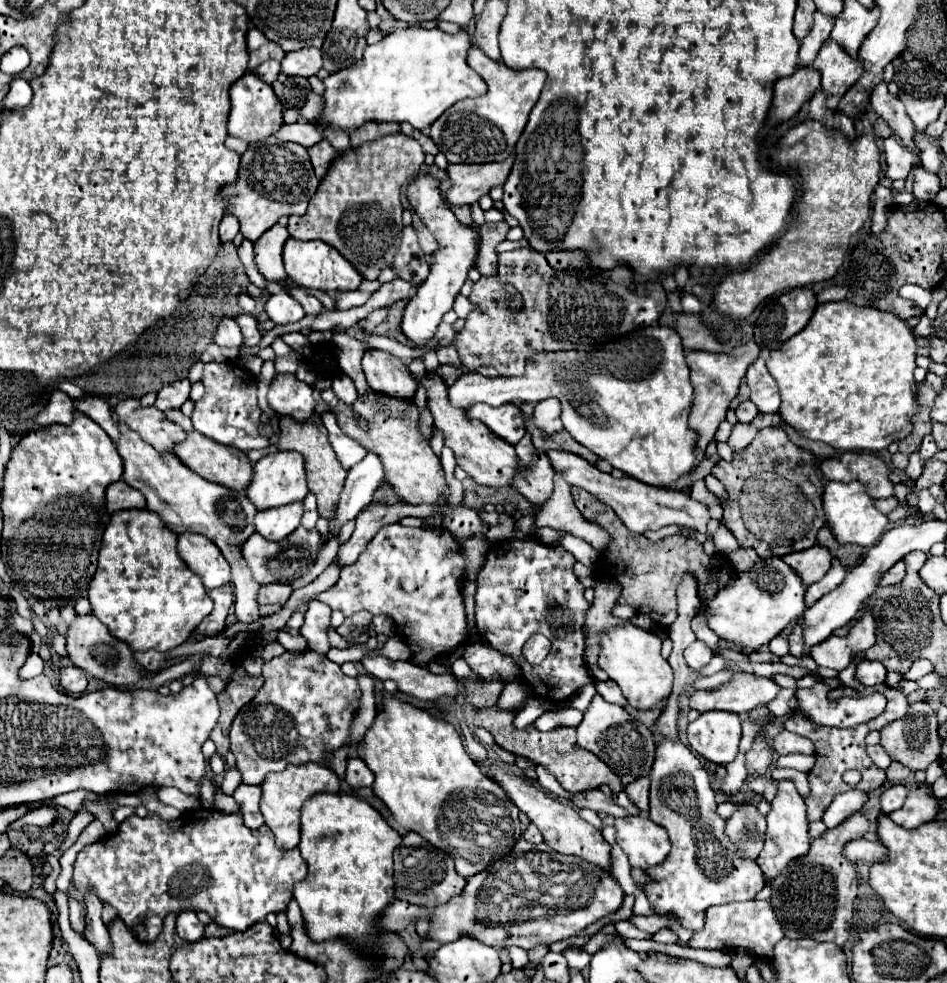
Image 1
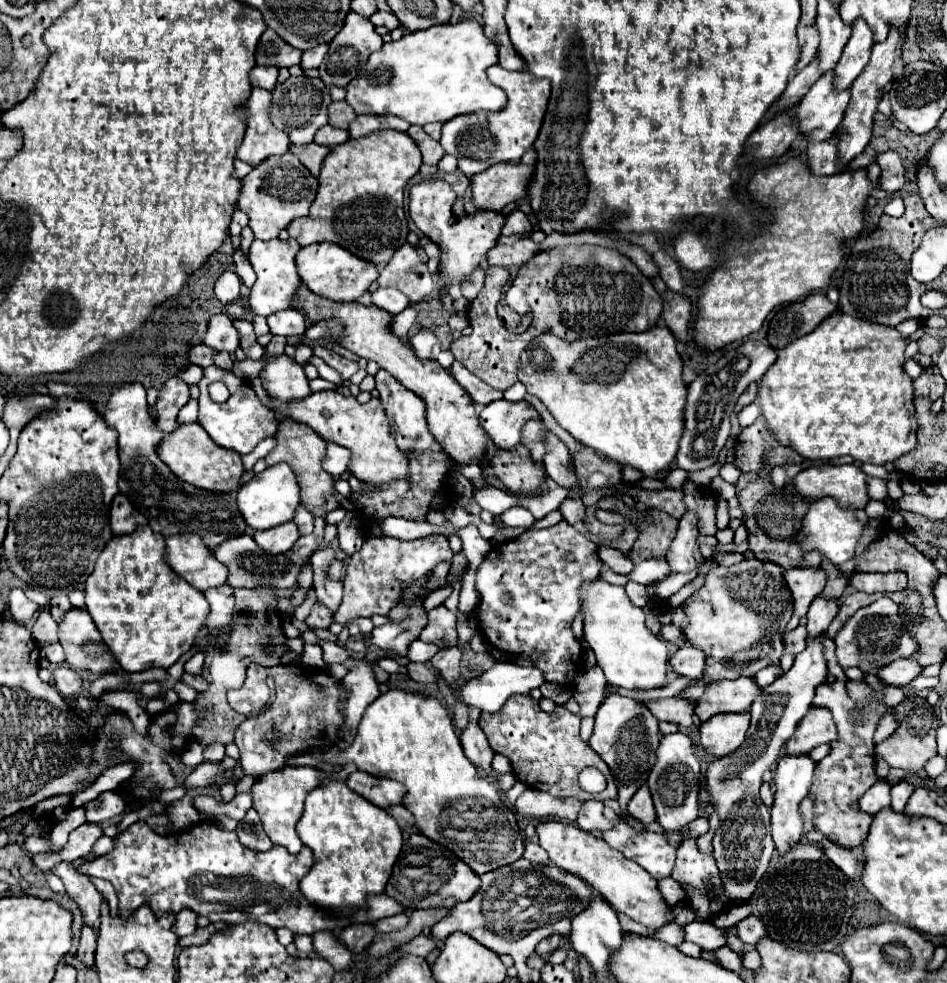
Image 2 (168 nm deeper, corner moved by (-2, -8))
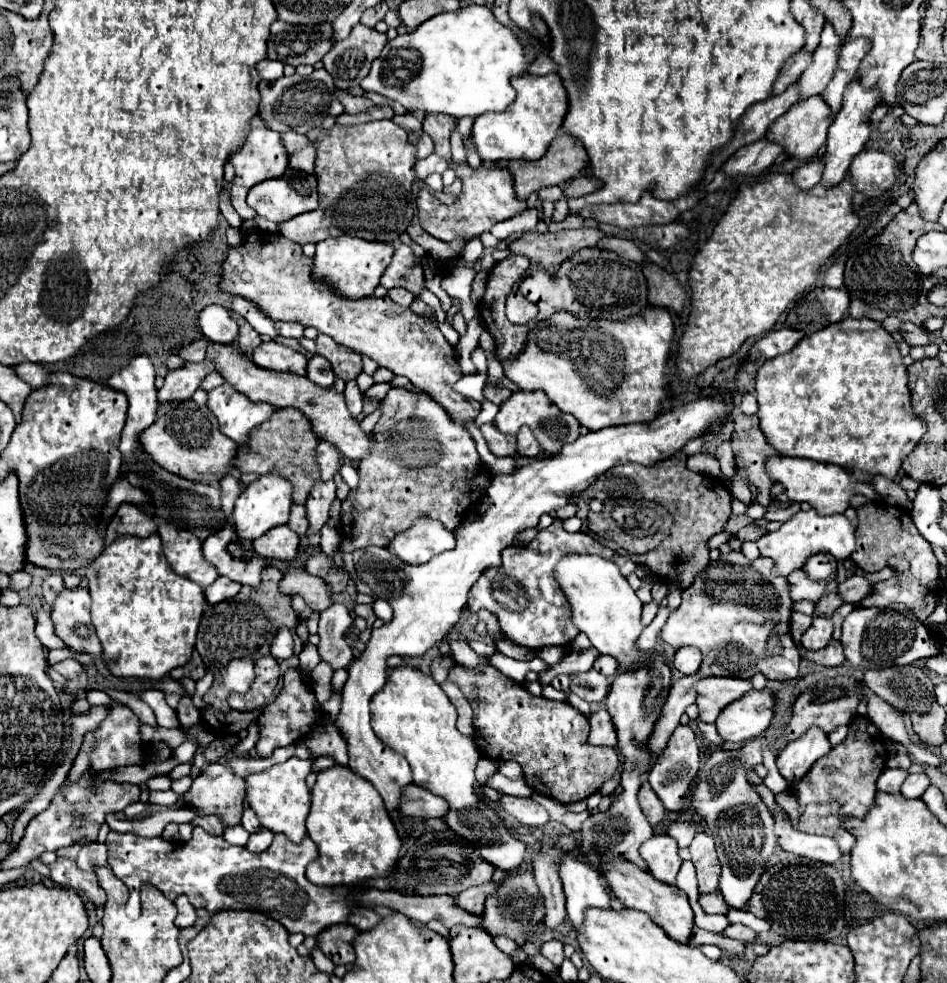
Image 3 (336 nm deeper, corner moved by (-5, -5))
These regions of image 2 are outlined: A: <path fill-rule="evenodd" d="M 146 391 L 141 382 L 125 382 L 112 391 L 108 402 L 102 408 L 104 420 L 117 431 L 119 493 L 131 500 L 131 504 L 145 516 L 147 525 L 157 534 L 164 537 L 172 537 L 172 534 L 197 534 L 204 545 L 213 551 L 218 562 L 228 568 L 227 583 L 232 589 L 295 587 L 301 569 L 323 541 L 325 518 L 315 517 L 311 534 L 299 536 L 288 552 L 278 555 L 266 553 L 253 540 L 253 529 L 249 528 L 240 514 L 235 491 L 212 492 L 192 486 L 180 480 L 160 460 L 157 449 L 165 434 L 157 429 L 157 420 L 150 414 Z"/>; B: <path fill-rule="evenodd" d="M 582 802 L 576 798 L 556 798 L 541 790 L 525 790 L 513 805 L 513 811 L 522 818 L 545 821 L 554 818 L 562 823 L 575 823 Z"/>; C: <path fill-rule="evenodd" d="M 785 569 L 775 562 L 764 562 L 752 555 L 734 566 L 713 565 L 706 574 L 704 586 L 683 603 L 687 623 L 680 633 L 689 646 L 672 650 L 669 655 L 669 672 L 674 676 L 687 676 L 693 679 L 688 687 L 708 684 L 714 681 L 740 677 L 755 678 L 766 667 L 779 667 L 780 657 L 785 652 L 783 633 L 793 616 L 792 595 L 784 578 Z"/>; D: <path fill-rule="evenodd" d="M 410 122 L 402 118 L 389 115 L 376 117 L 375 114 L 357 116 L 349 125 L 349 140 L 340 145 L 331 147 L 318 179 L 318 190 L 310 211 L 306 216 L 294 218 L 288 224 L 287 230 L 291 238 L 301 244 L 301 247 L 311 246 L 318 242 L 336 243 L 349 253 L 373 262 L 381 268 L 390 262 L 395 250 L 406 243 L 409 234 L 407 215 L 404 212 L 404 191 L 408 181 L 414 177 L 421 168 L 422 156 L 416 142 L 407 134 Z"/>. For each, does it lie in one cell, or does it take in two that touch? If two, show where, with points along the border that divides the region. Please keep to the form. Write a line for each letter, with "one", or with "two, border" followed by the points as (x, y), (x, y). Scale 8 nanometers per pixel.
A: two, border (252, 535), (241, 533), (230, 537), (219, 543), (212, 550)
B: one
C: two, border (689, 645), (699, 649), (705, 658), (701, 675), (693, 680)
D: two, border (406, 132), (393, 128), (382, 128), (362, 137), (349, 137)

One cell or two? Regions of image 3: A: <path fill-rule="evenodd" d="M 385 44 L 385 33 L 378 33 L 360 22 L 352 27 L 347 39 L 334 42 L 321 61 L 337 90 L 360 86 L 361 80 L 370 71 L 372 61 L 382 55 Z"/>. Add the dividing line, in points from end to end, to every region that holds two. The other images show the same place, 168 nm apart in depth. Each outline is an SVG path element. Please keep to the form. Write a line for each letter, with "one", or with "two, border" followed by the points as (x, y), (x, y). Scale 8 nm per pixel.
A: one

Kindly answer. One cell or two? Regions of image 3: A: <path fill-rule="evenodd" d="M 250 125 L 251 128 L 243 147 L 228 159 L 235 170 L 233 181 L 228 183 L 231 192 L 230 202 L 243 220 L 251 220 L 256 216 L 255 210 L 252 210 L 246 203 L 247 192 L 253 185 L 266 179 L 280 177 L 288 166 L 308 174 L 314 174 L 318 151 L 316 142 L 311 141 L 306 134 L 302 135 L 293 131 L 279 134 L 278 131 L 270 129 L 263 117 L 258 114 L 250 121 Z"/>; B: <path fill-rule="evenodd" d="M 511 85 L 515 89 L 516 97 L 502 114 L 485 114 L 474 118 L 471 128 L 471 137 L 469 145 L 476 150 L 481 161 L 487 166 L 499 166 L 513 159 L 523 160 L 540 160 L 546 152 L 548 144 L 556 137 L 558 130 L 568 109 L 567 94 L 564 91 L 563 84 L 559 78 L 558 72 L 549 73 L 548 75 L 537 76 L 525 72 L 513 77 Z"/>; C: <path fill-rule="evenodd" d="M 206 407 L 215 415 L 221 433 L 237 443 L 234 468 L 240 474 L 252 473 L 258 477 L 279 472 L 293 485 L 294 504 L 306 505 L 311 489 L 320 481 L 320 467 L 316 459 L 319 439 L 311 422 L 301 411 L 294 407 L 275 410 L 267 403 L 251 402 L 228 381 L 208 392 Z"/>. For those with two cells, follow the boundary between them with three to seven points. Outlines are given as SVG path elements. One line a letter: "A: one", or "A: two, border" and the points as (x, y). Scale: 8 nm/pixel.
A: two, border (282, 134), (281, 138), (288, 152), (289, 165)
B: one
C: two, border (275, 410), (267, 420), (250, 434), (248, 441), (238, 446)

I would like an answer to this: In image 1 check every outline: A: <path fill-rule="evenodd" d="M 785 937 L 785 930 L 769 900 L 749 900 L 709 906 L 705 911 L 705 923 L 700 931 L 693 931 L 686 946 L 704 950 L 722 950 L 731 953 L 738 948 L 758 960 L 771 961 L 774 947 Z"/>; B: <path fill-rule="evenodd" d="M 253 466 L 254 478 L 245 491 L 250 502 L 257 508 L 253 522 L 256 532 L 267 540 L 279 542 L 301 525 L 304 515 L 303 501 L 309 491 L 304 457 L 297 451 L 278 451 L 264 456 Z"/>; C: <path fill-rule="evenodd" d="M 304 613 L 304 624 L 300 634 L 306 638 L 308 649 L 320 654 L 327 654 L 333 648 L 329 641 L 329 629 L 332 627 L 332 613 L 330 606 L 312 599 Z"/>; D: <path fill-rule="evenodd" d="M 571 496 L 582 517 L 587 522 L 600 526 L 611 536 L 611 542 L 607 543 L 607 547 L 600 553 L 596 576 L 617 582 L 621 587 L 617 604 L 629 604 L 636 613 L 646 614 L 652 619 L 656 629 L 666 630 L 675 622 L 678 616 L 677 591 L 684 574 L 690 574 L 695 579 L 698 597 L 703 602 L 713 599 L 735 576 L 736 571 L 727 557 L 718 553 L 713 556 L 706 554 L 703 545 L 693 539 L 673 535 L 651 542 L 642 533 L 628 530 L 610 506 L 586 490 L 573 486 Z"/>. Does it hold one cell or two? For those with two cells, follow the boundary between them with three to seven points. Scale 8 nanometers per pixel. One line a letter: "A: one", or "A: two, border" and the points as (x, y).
A: one
B: two, border (302, 501), (296, 500), (288, 504), (257, 510)
C: one
D: one

